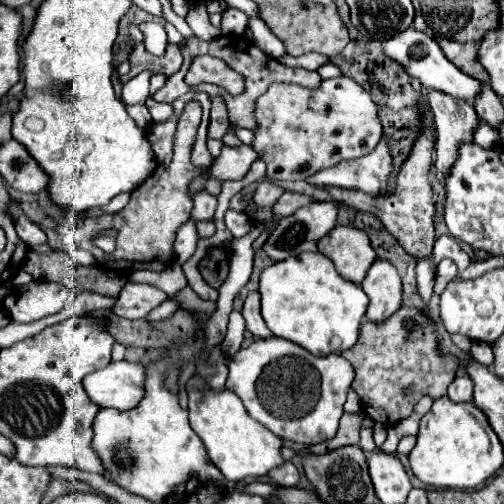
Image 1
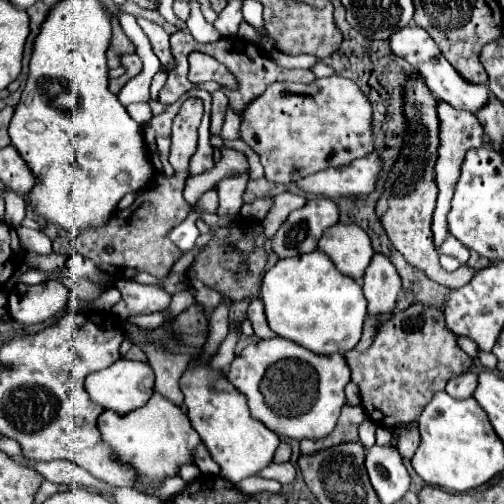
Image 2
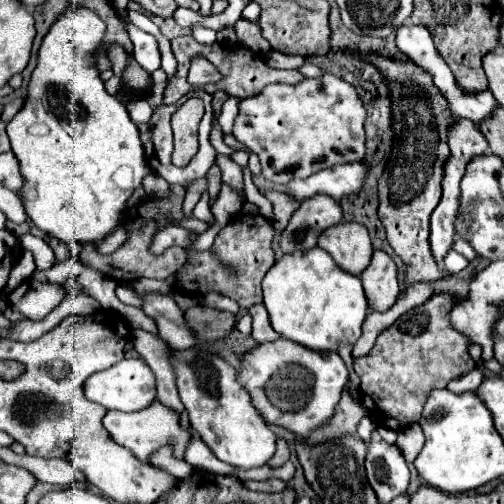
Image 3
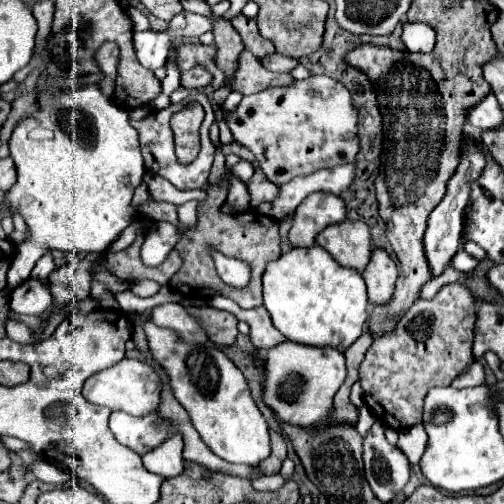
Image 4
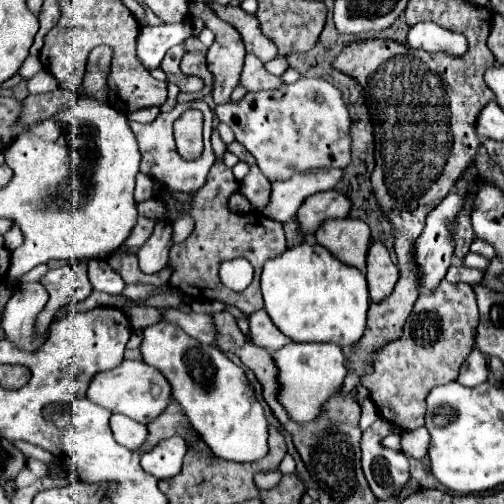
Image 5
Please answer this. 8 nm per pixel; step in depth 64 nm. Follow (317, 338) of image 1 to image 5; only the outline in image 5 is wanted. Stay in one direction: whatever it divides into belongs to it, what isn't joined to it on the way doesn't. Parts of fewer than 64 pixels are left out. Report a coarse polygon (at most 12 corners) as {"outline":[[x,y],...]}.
{"outline":[[316,242],[268,260],[262,296],[292,342],[350,348],[364,272]]}

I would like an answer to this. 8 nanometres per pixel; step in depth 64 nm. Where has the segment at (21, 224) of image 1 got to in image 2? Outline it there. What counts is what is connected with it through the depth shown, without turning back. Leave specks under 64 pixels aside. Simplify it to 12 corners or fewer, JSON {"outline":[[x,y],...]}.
{"outline":[[16,226],[26,252],[50,254],[52,242],[41,230]]}

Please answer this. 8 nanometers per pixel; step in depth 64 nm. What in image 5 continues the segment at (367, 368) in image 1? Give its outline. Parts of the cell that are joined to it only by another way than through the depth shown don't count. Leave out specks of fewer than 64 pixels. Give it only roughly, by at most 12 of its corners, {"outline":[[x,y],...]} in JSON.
{"outline":[[472,286],[422,294],[360,378],[380,418],[424,426],[424,400],[472,352]]}

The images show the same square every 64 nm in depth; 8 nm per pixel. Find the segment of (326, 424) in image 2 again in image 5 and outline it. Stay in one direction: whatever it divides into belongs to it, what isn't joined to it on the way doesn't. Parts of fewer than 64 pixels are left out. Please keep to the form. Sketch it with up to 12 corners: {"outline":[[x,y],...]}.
{"outline":[[336,344],[274,352],[278,402],[294,422],[318,418],[346,376]]}

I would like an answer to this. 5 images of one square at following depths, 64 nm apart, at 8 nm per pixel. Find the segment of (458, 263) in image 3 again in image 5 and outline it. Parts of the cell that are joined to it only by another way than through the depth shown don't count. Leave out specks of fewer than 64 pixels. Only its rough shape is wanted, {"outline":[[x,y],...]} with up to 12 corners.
{"outline":[[468,252],[462,266],[484,270],[488,260]]}

